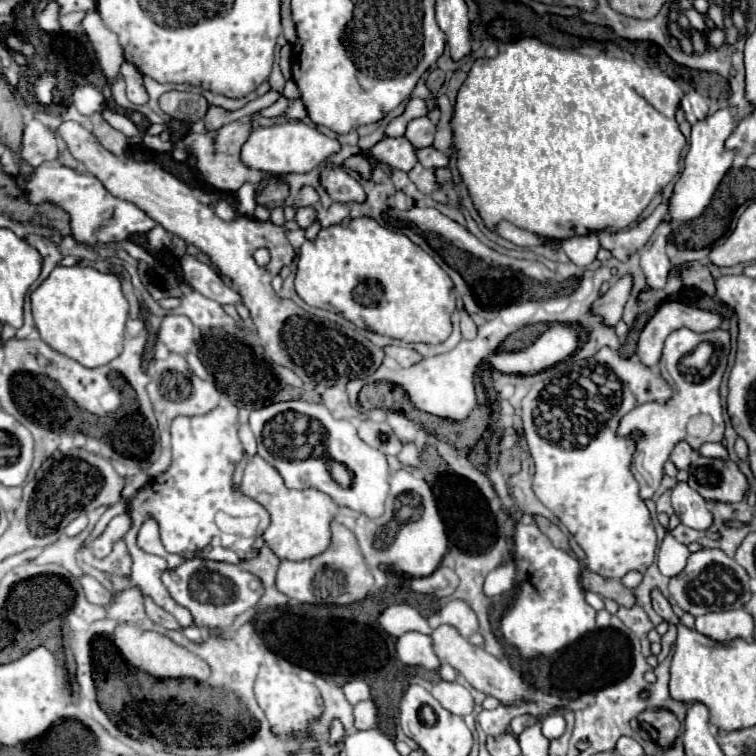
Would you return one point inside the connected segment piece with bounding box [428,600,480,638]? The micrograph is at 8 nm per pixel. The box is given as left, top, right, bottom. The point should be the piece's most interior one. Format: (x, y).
(457, 612)

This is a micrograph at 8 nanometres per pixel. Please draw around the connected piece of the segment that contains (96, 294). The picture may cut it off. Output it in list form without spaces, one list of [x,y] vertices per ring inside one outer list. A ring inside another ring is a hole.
[[[56,266],[30,294],[30,302],[40,338],[52,350],[88,368],[104,366],[122,352],[128,302],[120,290],[118,276],[102,274],[96,268]]]

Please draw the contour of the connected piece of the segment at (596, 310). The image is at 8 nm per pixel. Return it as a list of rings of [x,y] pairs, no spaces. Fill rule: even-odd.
[[[630,276],[616,280],[614,286],[590,306],[590,312],[594,316],[598,316],[604,326],[608,326],[608,328],[616,326],[622,318],[622,308],[630,296],[630,288],[632,288]]]

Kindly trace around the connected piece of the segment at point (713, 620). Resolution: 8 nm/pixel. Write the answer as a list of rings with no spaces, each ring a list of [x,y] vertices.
[[[744,608],[730,612],[712,612],[696,618],[696,632],[708,636],[714,642],[730,642],[736,638],[752,640],[754,622]]]

